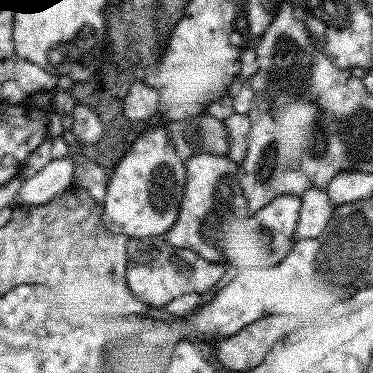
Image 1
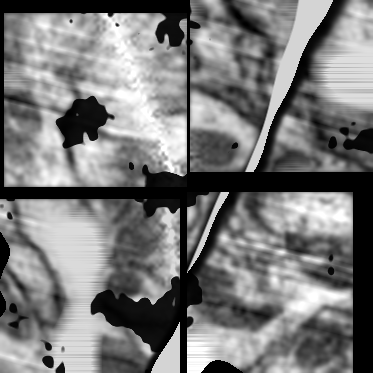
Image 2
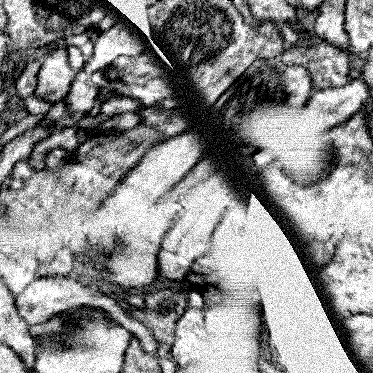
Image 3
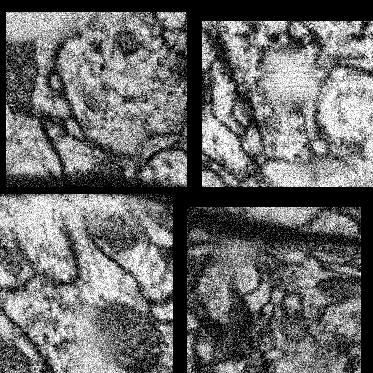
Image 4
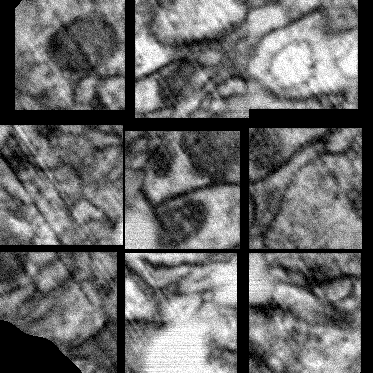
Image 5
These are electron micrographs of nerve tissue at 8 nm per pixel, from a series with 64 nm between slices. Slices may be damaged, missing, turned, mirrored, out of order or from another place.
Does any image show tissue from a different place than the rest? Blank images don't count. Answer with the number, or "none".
3

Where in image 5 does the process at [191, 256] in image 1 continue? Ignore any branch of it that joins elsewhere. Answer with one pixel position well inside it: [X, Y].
[269, 137]

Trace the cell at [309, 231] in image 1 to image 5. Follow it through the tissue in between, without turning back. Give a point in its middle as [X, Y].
[84, 88]

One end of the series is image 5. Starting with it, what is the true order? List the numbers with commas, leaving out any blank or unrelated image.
5, 4, 2, 1

